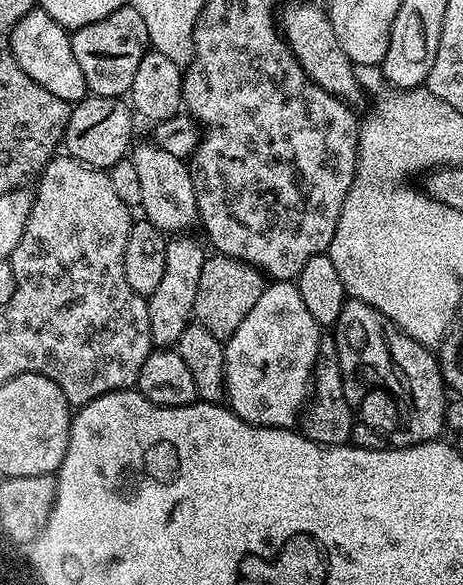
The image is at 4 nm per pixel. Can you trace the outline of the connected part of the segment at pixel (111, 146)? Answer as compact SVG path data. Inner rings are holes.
M86 95L71 108L67 129L61 141L66 155L91 168L106 170L121 162L133 147L131 135L135 132L133 109L126 99L118 96Z

